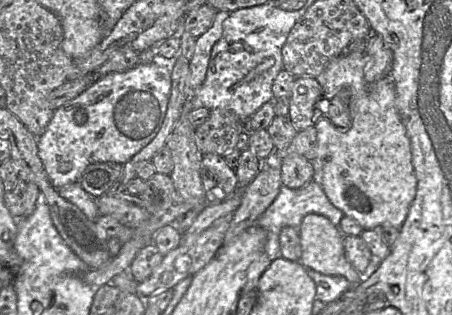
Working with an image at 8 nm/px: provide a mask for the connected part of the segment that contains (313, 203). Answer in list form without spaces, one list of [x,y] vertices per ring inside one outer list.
[[[311,180],[305,186],[298,189],[291,189],[282,185],[275,200],[255,222],[255,225],[267,231],[268,236],[265,244],[265,252],[271,261],[281,257],[279,244],[281,229],[285,226],[290,226],[299,230],[303,218],[311,213],[325,216],[337,228],[339,228],[340,221],[344,216],[343,212],[330,202],[321,185],[316,181]]]

